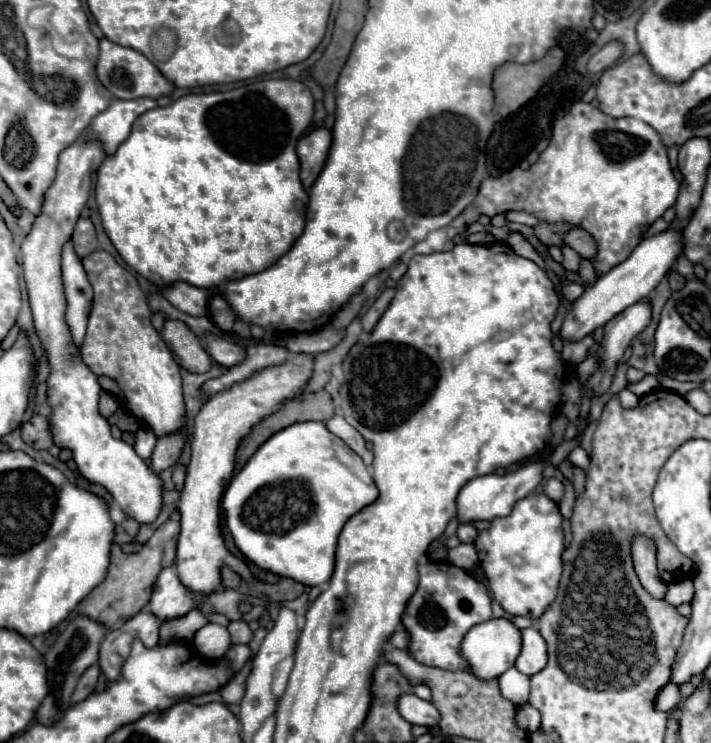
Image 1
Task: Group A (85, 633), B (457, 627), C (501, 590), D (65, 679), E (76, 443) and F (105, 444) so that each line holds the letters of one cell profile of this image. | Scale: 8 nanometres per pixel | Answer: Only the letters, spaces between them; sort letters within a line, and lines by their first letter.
A D
B
C
E F

